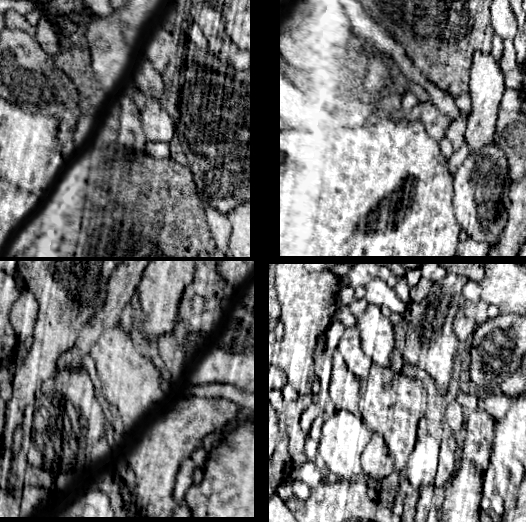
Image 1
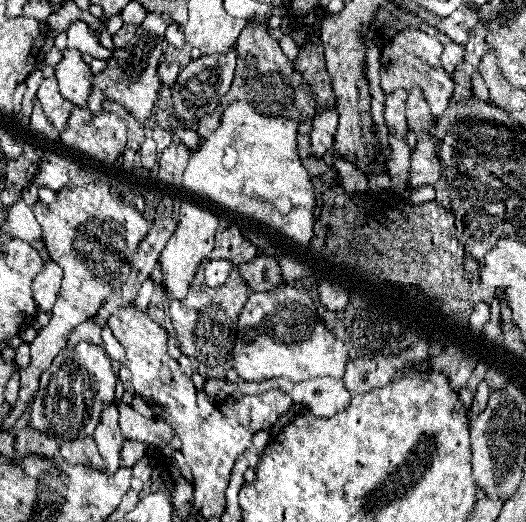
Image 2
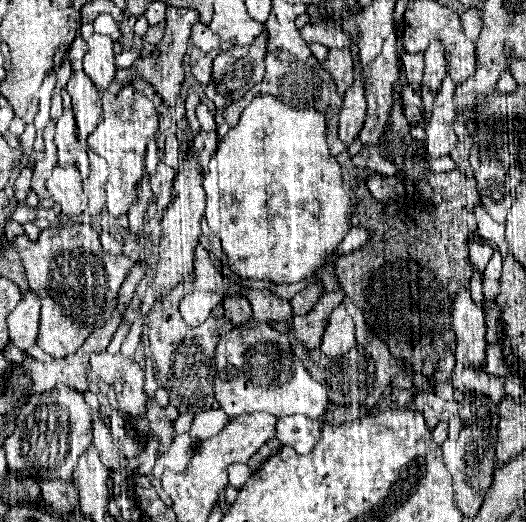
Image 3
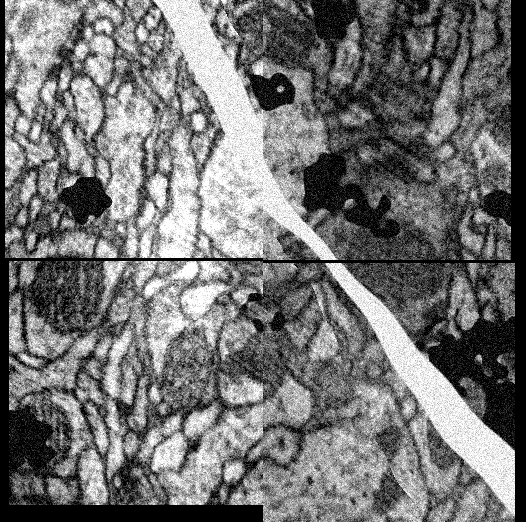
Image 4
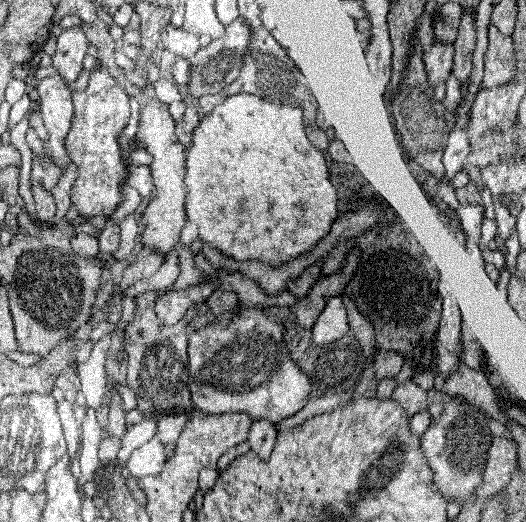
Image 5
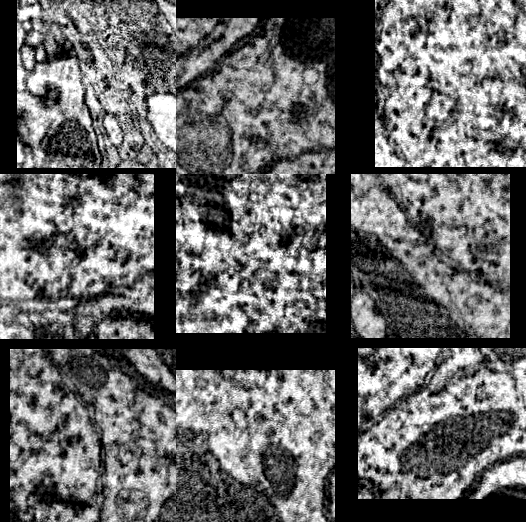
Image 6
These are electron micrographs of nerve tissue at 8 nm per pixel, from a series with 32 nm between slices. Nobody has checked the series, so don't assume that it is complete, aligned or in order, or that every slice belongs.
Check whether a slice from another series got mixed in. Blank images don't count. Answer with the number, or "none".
6

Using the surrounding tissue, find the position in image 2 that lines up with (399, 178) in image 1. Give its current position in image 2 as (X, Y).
(415, 443)

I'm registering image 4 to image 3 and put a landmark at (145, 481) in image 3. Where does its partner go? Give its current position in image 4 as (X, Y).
(142, 476)

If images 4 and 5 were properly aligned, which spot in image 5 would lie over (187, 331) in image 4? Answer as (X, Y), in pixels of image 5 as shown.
(159, 337)

